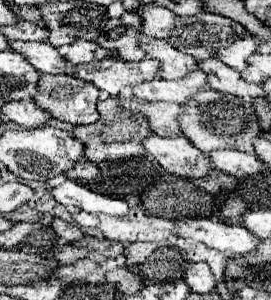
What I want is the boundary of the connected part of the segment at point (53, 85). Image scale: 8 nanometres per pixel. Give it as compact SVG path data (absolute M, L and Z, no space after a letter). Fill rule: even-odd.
M42 74L34 104L52 118L70 124L94 124L100 116L96 112L98 88L82 84L68 74Z

